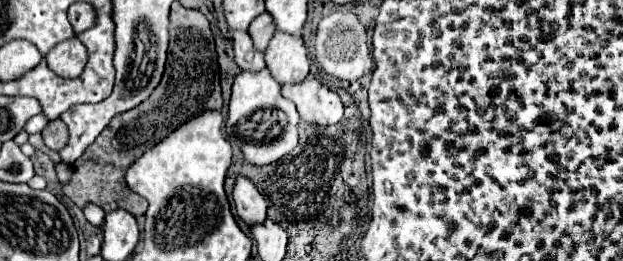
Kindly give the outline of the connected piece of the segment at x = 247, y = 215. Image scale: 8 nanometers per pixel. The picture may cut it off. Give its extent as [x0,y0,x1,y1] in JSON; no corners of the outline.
[234,178,266,226]

